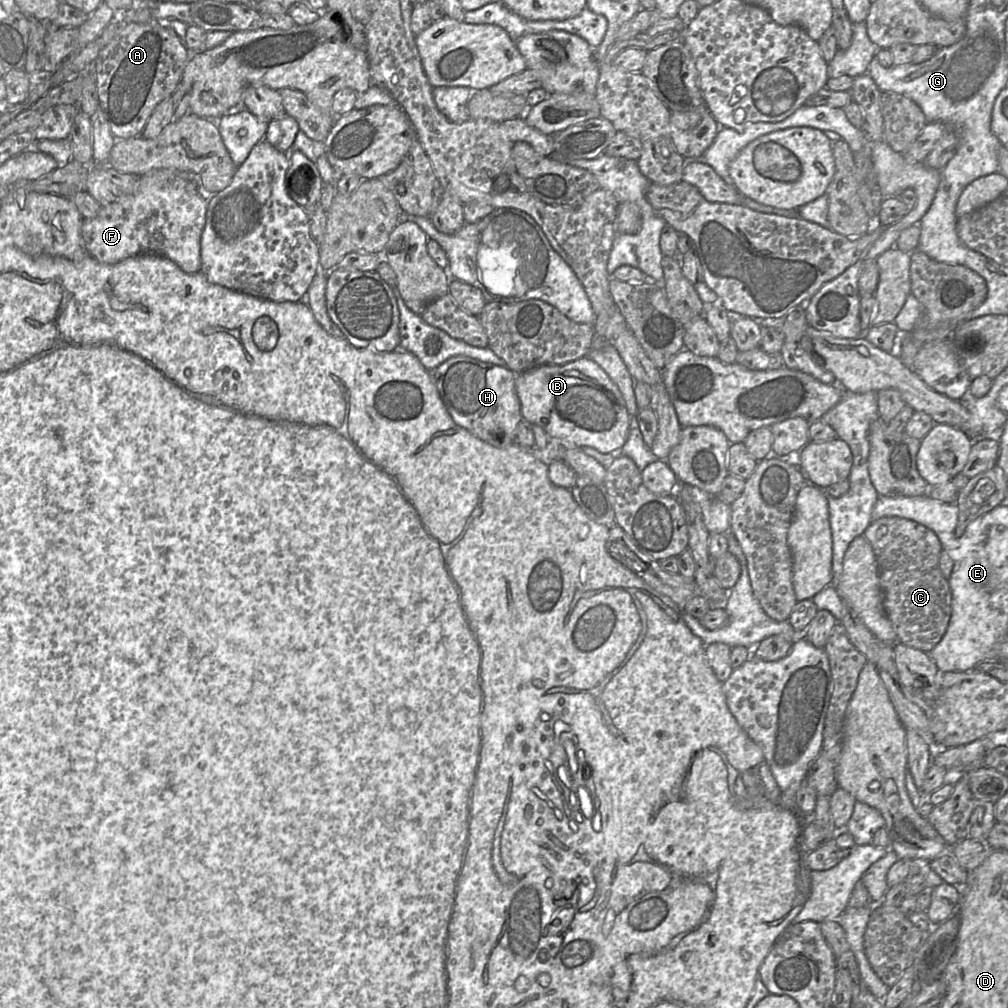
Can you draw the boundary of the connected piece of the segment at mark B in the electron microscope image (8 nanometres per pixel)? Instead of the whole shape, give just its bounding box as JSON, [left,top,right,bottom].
[515,356,631,453]

